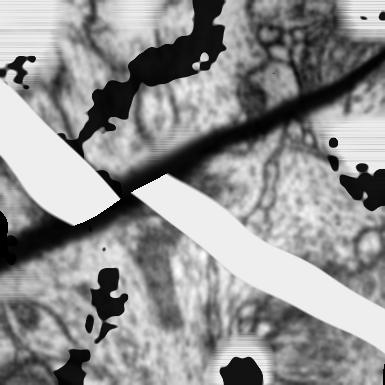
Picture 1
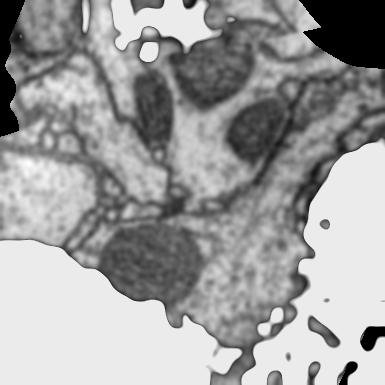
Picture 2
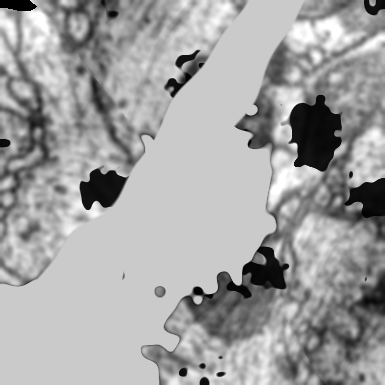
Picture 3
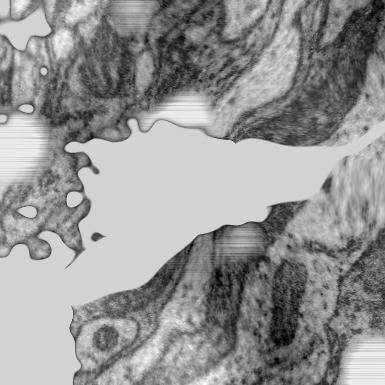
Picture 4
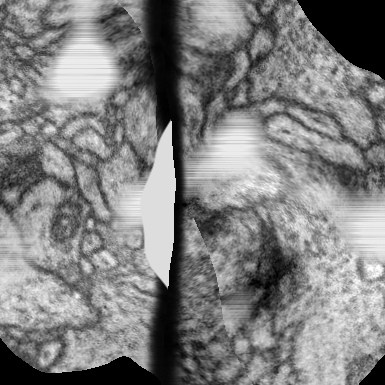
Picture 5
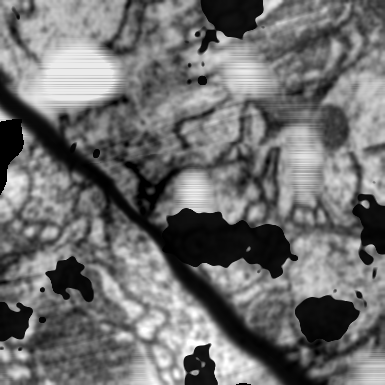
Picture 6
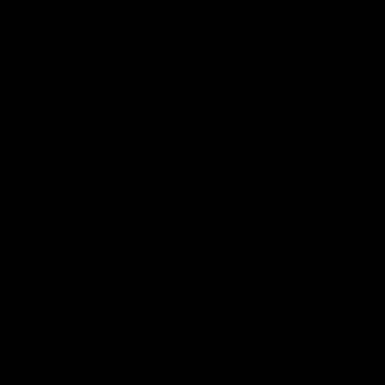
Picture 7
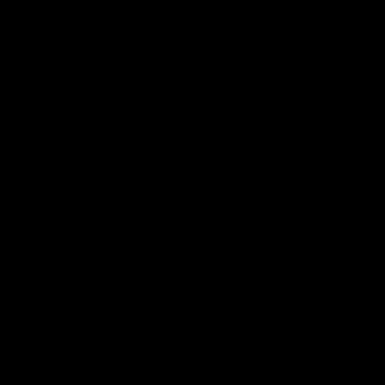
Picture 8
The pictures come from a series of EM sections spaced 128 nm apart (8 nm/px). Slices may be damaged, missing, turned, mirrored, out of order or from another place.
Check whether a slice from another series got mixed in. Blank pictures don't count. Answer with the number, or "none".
4

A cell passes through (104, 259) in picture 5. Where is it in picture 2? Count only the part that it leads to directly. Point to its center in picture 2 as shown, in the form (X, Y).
(71, 144)

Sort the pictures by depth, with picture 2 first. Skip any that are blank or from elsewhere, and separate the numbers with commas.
2, 3, 1, 6, 5

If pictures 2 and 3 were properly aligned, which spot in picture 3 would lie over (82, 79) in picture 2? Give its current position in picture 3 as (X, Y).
(376, 154)

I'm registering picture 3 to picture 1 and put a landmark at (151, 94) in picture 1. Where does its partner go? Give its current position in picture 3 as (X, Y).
(73, 25)

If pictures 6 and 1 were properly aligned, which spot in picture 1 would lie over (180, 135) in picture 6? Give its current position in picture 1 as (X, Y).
(239, 103)

